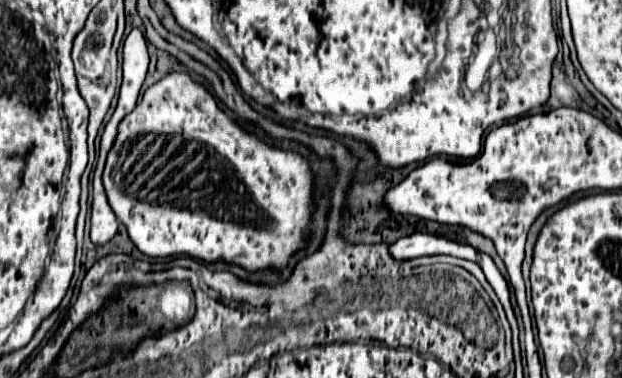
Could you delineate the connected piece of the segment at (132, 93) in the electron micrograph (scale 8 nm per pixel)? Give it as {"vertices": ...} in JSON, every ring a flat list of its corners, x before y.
{"vertices":[[134,28,126,42,124,42,124,80,122,80,122,88,120,88,120,98,118,98,118,106,112,114,112,118,108,120,104,134,102,134,102,146,100,146,100,154,108,154,108,150,112,148,116,136,118,136,118,124,120,120,130,114,136,106,142,82,146,78,146,70,148,70,148,46,146,46,146,38,142,34,142,30]]}

